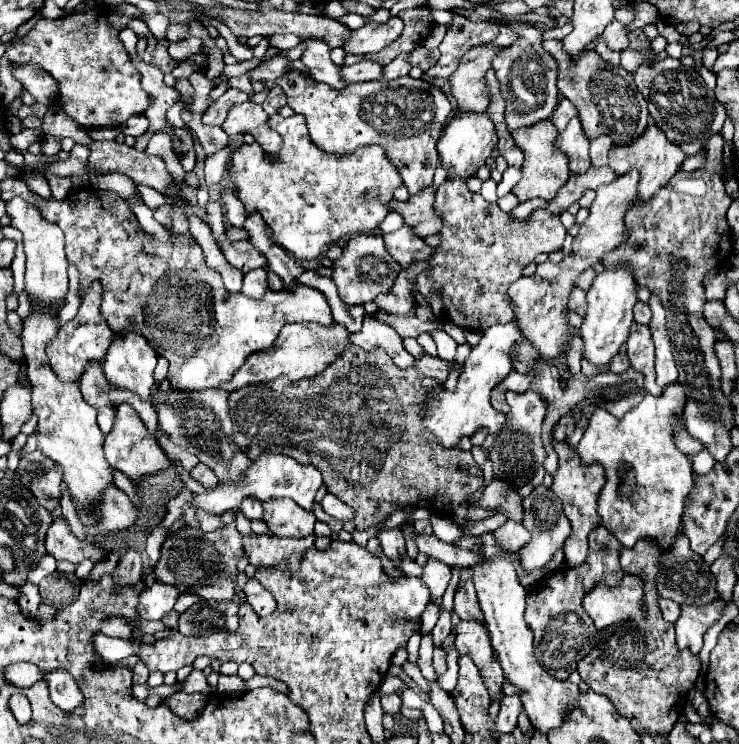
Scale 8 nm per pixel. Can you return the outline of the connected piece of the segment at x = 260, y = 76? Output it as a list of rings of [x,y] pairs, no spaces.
[[[277,56],[277,58],[271,58],[267,62],[261,62],[255,70],[249,72],[249,78],[251,80],[277,80],[285,74],[291,72],[291,66],[289,66],[289,58],[285,56]]]

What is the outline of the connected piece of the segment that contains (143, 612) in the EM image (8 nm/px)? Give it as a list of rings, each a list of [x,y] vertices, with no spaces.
[[[155,582],[151,588],[145,588],[139,596],[139,618],[143,620],[161,620],[169,614],[179,598],[179,590],[167,584]]]

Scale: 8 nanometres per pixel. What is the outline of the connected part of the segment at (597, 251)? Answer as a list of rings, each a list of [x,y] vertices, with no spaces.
[[[633,168],[627,174],[613,180],[611,184],[599,186],[589,218],[581,224],[581,230],[575,236],[571,254],[567,254],[559,264],[551,264],[551,262],[539,264],[535,276],[519,278],[515,284],[511,284],[509,296],[515,304],[515,320],[523,328],[523,334],[527,336],[527,340],[539,348],[539,356],[543,360],[557,358],[567,352],[569,340],[573,336],[573,328],[569,326],[569,320],[567,320],[567,310],[569,310],[567,300],[569,300],[571,290],[575,288],[573,284],[575,278],[579,278],[587,268],[593,268],[597,262],[601,262],[601,258],[607,252],[615,250],[629,238],[623,218],[629,206],[633,204],[633,200],[637,198],[639,178],[641,178],[639,172]]]

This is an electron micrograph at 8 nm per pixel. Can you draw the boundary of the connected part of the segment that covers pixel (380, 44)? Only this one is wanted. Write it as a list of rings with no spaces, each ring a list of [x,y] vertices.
[[[399,16],[389,18],[385,24],[369,20],[363,28],[353,30],[351,40],[343,46],[345,52],[351,54],[375,54],[397,40],[403,32],[403,20]]]

